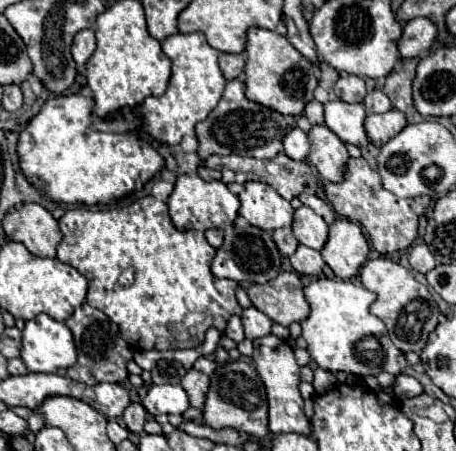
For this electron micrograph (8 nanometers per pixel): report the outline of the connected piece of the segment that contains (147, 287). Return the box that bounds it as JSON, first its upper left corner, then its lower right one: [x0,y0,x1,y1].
[58,195,242,351]

